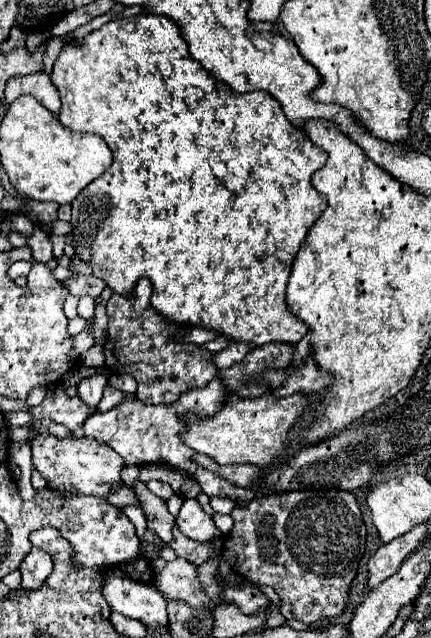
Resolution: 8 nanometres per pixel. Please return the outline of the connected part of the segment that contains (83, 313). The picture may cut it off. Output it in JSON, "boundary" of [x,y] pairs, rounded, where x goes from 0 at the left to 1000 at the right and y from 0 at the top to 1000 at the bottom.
{"boundary":[[[190,466],[181,475],[181,494],[195,500],[209,500],[218,494],[218,469],[213,466]]]}

